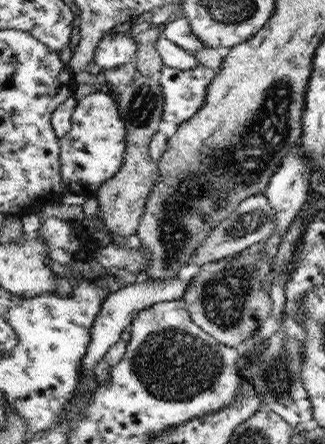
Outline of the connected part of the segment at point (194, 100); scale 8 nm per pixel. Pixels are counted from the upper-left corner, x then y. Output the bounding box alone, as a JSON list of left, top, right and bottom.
[157,65,216,125]

